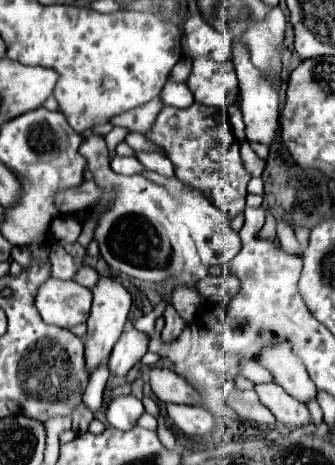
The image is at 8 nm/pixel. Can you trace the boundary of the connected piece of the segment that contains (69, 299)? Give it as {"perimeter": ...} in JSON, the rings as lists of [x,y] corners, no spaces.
{"perimeter":[[[48,278],[36,296],[40,316],[54,326],[72,328],[88,320],[92,306],[92,292],[74,280]]]}

